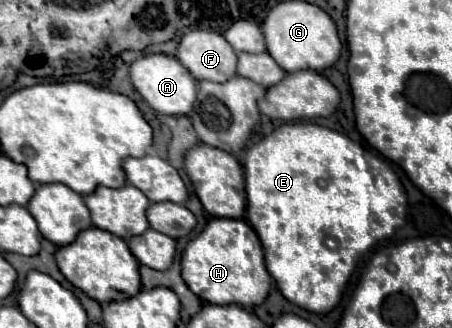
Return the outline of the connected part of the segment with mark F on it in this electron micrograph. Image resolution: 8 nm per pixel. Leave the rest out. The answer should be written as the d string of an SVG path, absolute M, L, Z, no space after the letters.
M192 30L184 34L176 58L196 80L226 82L236 76L236 52L218 32Z

